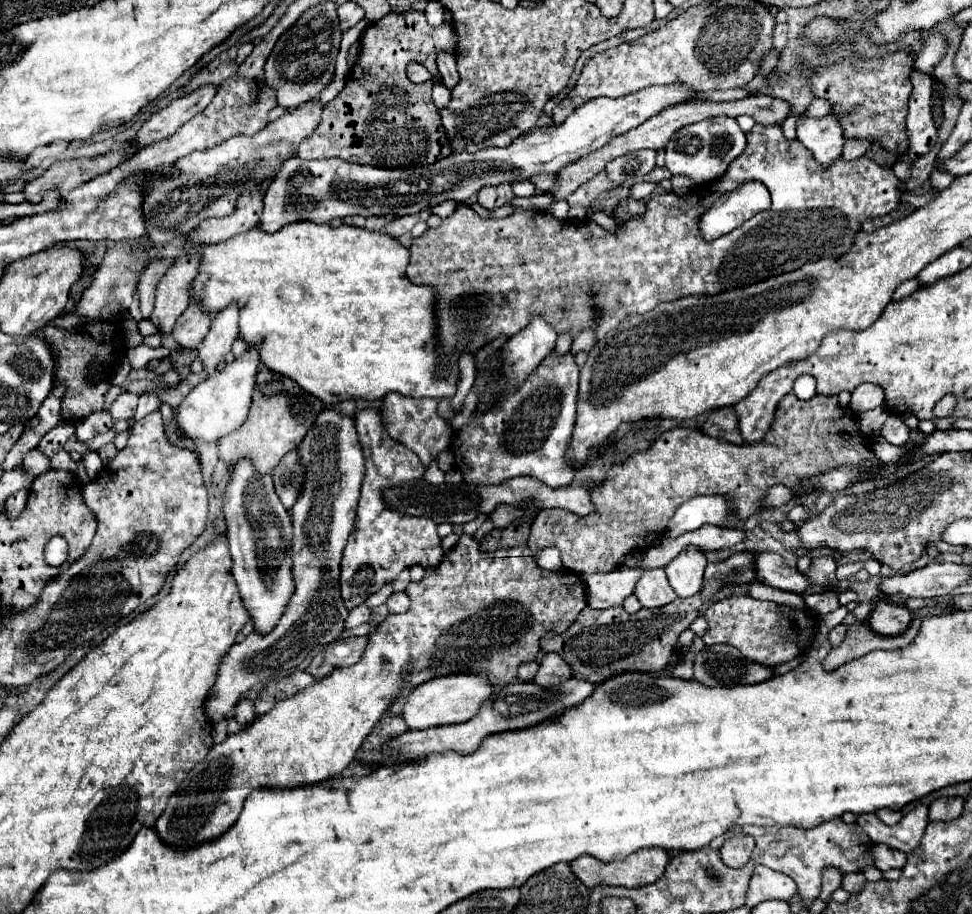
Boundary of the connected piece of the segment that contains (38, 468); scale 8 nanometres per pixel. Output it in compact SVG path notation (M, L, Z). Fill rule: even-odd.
M34 447L26 453L26 457L18 465L18 469L22 469L24 473L30 473L32 477L38 477L50 469L50 459L38 447Z

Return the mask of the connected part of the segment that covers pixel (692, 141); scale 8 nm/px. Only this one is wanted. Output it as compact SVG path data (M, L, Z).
M712 117L682 127L666 145L666 167L672 175L686 175L696 183L710 183L722 177L726 167L746 149L746 135L732 117Z

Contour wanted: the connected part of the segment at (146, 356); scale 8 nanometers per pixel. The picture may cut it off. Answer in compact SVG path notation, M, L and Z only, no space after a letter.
M140 345L140 347L134 347L128 351L128 361L132 365L132 369L142 369L146 367L152 359L164 359L168 357L170 351L166 347L158 347L158 349L152 349L148 345Z

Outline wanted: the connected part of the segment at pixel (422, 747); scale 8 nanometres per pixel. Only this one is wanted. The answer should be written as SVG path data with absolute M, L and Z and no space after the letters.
M570 677L560 685L554 687L540 687L536 683L510 683L496 687L494 693L482 703L480 711L476 717L472 717L466 723L458 725L446 725L446 727L436 727L436 729L424 729L424 731L406 731L400 733L398 737L392 737L386 741L382 747L382 753L388 755L388 761L414 761L422 759L434 753L460 753L460 755L470 755L478 749L478 745L494 735L494 733L508 733L508 731L520 731L520 729L530 729L542 721L554 719L562 715L566 709L572 709L580 705L584 699L588 699L594 691L594 685L590 681L582 681L578 677Z

